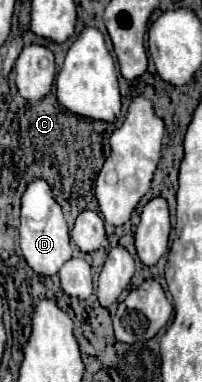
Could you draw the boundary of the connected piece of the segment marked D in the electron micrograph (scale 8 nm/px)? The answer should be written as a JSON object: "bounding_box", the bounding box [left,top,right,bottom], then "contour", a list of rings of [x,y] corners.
{"bounding_box":[20,179,72,275],"contour":[[[32,179],[22,193],[22,215],[20,215],[20,249],[26,263],[38,275],[56,275],[60,267],[72,257],[68,241],[68,225],[64,221],[60,205],[54,201],[50,185],[44,179]]]}

